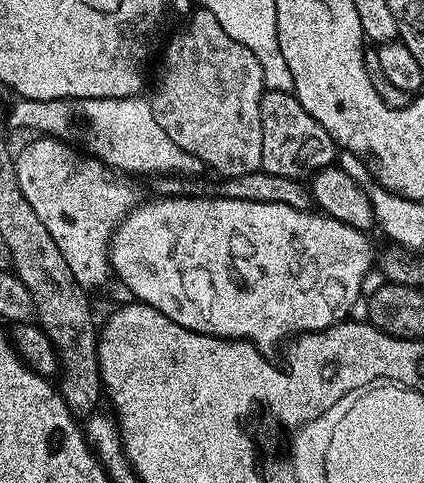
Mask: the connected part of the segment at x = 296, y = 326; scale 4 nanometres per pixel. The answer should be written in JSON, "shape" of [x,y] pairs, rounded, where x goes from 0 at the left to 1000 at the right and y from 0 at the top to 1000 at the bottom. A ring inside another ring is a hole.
{"shape":[[[521,406],[479,408],[366,408],[366,418],[337,416],[316,429],[274,474],[259,493],[259,555],[276,582],[309,598],[314,615],[342,634],[368,638],[396,654],[415,671],[443,679],[453,687],[488,692],[502,700],[538,700],[568,704],[601,716],[618,733],[637,737],[642,729],[677,704],[705,692],[733,692],[762,683],[792,669],[823,660],[830,629],[856,615],[854,590],[873,567],[873,557],[887,551],[887,518],[873,503],[873,484],[861,476],[842,476],[790,451],[771,451],[757,439],[738,433],[700,435],[679,431],[679,422],[613,422],[604,414],[557,414]]]}

